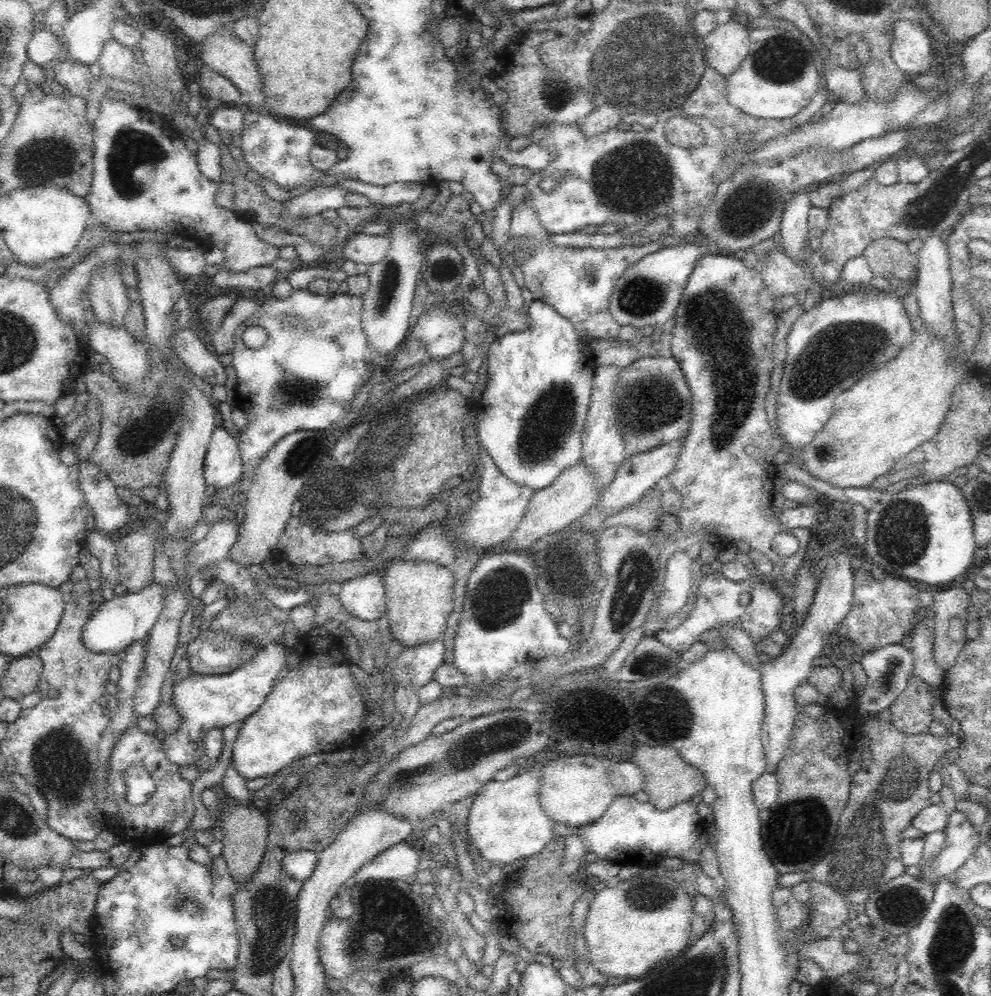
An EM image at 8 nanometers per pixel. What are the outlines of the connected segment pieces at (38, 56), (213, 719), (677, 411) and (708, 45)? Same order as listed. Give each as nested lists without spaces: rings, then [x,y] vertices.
[[[37,26],[27,46],[27,53],[32,63],[43,67],[52,59],[62,57],[63,48],[60,39],[50,29]]]
[[[272,643],[259,650],[253,658],[237,669],[226,674],[203,675],[191,672],[172,684],[171,702],[179,714],[178,731],[166,735],[162,740],[162,751],[168,761],[178,767],[198,765],[205,756],[205,734],[212,728],[229,724],[242,724],[248,716],[256,712],[273,688],[278,673],[285,667],[289,649],[282,643]]]
[[[648,352],[621,368],[614,387],[615,419],[626,450],[640,454],[683,438],[689,429],[692,396],[684,373],[674,357],[663,358]]]
[[[732,17],[724,24],[717,24],[716,28],[701,40],[705,61],[725,78],[738,69],[738,65],[748,54],[750,41],[747,27],[748,25],[743,25]]]

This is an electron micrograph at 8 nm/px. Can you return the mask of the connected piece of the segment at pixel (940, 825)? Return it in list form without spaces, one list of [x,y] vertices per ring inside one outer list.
[[[944,784],[930,806],[916,816],[911,826],[920,829],[925,834],[936,832],[936,830],[945,830],[952,812],[957,811],[956,802],[952,789]]]

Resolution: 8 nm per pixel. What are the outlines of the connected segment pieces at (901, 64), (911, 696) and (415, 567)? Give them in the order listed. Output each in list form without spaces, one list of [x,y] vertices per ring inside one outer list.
[[[898,20],[894,24],[890,54],[901,72],[909,78],[928,73],[932,64],[930,34],[916,21]]]
[[[913,671],[906,688],[889,706],[891,722],[907,736],[929,732],[930,722],[934,720],[930,710],[939,697],[928,692],[928,686]]]
[[[398,559],[389,563],[383,580],[385,581],[386,618],[396,648],[414,648],[414,646],[428,644],[430,640],[441,640],[450,614],[454,610],[453,592],[456,579],[452,571],[433,562],[418,562],[417,560],[408,562],[407,560]]]

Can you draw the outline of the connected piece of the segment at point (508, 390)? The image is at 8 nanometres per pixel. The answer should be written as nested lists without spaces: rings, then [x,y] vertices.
[[[534,299],[527,313],[532,320],[532,327],[529,330],[506,334],[502,338],[497,338],[494,342],[488,344],[489,349],[485,356],[486,362],[488,362],[488,377],[485,390],[482,392],[482,397],[478,400],[478,402],[482,403],[482,406],[480,406],[482,412],[475,412],[474,416],[477,438],[493,458],[500,472],[506,475],[511,481],[518,484],[525,484],[528,488],[537,491],[550,486],[566,468],[570,468],[574,464],[581,462],[581,436],[590,408],[592,380],[594,378],[594,372],[596,372],[597,364],[594,358],[589,356],[585,348],[581,345],[582,340],[578,333],[576,333],[574,326],[566,318],[560,316],[552,306]]]

